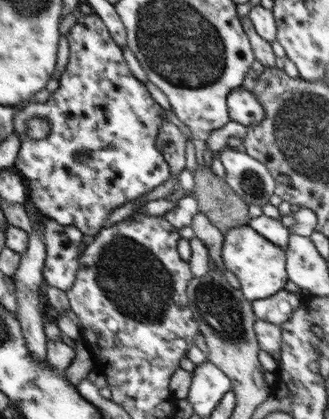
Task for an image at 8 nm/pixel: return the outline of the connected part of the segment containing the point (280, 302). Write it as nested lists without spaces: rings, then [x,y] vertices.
[[[285,288],[274,296],[251,301],[257,319],[281,326],[288,321],[304,297],[300,292],[290,292]]]

